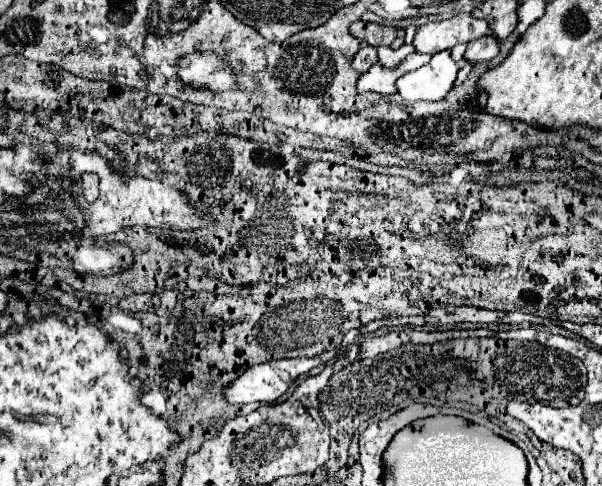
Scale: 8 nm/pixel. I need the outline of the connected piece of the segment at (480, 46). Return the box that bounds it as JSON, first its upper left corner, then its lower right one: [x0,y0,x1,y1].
[463,35,499,65]

